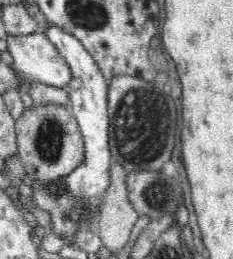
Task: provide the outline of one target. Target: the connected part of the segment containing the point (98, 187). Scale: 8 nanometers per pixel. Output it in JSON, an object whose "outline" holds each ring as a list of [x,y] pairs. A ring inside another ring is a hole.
{"outline":[[[48,22],[48,28],[44,30],[44,33],[50,39],[50,42],[54,43],[54,46],[59,50],[59,53],[62,55],[62,58],[66,61],[66,64],[68,65],[68,68],[71,72],[71,79],[69,80],[69,83],[66,86],[66,91],[69,94],[69,107],[71,109],[71,113],[76,117],[77,123],[79,125],[81,134],[84,138],[85,143],[85,158],[83,159],[83,162],[74,170],[74,172],[64,176],[60,182],[56,182],[56,184],[52,184],[52,186],[43,186],[41,182],[37,182],[37,180],[33,180],[33,178],[27,178],[30,179],[32,189],[34,189],[34,201],[38,207],[40,207],[42,210],[46,210],[51,215],[51,236],[56,236],[59,240],[60,238],[64,238],[69,235],[76,235],[76,232],[81,230],[81,224],[94,213],[98,214],[98,210],[102,206],[102,203],[104,202],[104,194],[106,194],[106,190],[110,188],[110,166],[112,166],[112,158],[111,158],[111,150],[109,149],[109,129],[110,129],[110,115],[108,114],[108,107],[107,107],[107,94],[108,94],[108,84],[109,82],[106,80],[106,76],[101,71],[101,68],[98,66],[98,63],[94,60],[94,57],[90,56],[90,53],[87,52],[87,50],[84,48],[84,45],[74,36],[72,36],[69,32],[66,32],[65,30],[62,30],[59,26],[56,26],[54,24],[51,24],[51,22]],[[76,208],[79,208],[80,211],[82,211],[82,214],[80,214],[80,222],[75,222],[75,220],[71,220],[69,218],[69,214]]]}

